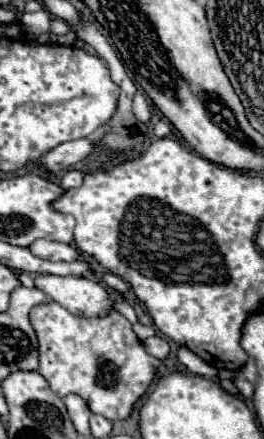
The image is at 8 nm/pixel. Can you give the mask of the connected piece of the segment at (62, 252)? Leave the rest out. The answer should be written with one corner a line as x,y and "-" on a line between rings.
39,239
35,241
29,251
41,259
47,261
77,261
79,259
79,251
73,245
65,245
65,243
55,243
55,241
45,241

